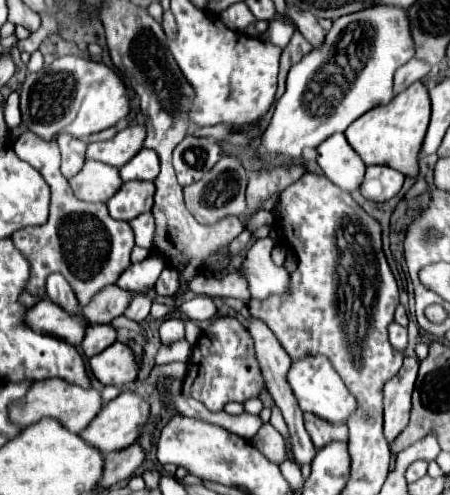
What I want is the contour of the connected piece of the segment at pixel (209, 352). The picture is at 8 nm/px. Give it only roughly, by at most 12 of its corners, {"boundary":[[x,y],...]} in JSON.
{"boundary":[[216,318],[188,360],[184,394],[220,412],[264,388],[254,340]]}

